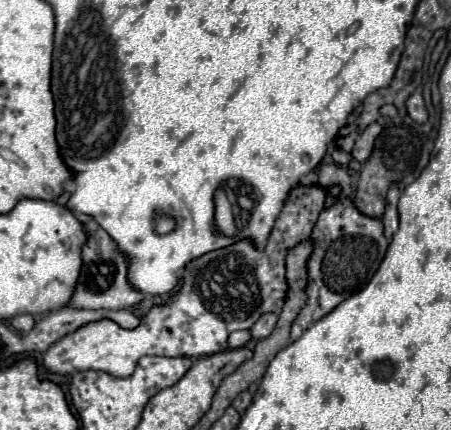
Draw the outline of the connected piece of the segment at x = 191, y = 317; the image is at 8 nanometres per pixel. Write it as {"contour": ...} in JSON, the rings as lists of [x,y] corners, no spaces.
{"contour":[[[296,186],[280,212],[264,250],[258,250],[252,244],[252,238],[242,238],[226,248],[194,258],[194,262],[184,266],[182,286],[176,294],[170,296],[166,304],[152,306],[134,330],[126,330],[108,318],[90,322],[90,326],[82,326],[82,330],[74,330],[74,334],[66,334],[66,338],[50,346],[44,354],[44,366],[58,374],[70,374],[72,370],[102,370],[124,378],[134,372],[138,358],[146,354],[208,356],[226,350],[228,346],[224,344],[230,332],[248,330],[262,314],[280,312],[288,294],[286,252],[308,240],[318,214],[324,208],[324,200],[326,190],[322,186]]]}

